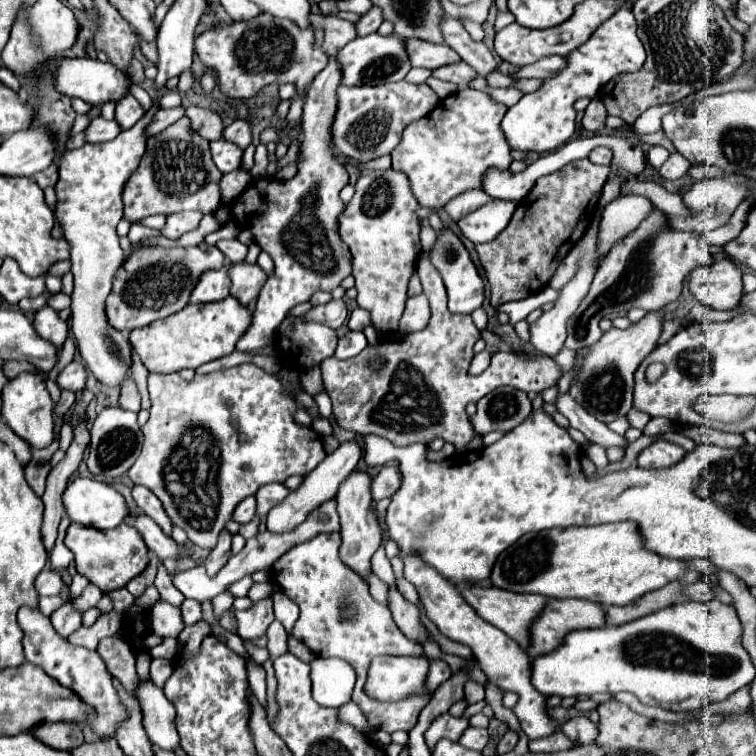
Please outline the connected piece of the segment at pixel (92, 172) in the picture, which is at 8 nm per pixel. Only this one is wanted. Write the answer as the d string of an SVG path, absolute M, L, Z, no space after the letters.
M156 103L142 117L142 121L138 121L138 125L122 131L116 139L94 145L86 143L80 149L66 151L60 161L60 179L56 183L56 215L64 229L64 239L72 245L72 333L82 359L88 363L96 379L106 387L120 387L132 365L130 343L122 331L108 325L104 301L112 289L112 277L118 269L118 263L124 261L124 251L120 249L116 235L116 225L122 219L122 185L140 163L146 147L144 129L158 107L160 105Z

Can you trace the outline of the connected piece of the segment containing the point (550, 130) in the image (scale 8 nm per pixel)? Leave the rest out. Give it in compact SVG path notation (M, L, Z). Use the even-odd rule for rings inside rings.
M626 3L618 7L616 13L606 19L586 43L566 55L566 67L556 77L542 81L540 89L526 93L516 105L508 109L500 123L506 143L518 151L538 153L550 153L562 147L576 131L574 103L580 97L594 99L606 81L610 81L618 73L640 69L644 65L644 59L646 53L636 35L636 19L632 15L632 7Z

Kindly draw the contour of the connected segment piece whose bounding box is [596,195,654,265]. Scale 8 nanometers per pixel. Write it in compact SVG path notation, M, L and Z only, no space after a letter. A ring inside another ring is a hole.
M622 195L608 203L602 211L598 229L598 257L596 265L614 249L626 235L638 229L640 221L654 209L652 201L644 195Z

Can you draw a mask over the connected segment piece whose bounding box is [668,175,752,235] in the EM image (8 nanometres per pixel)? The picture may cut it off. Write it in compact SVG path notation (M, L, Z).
M726 175L726 177L716 177L716 179L704 179L704 181L696 181L684 195L682 195L682 203L686 205L686 209L690 211L688 217L678 217L678 215L668 215L668 223L670 229L674 231L694 231L694 233L708 233L712 229L722 227L734 213L734 209L746 199L748 195L748 183L752 183L746 177L738 177L738 175Z

